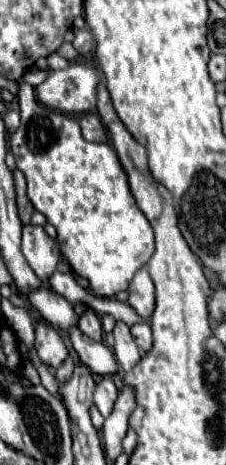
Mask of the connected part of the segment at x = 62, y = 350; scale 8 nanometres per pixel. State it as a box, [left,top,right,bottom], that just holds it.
[34,323,68,367]

